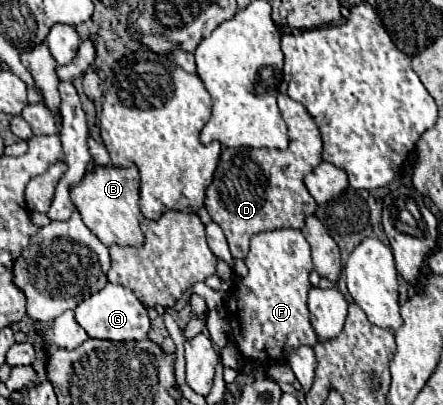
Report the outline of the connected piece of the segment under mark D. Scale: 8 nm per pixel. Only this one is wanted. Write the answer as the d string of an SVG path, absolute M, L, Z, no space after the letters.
M288 94L278 96L278 108L288 124L290 132L290 146L286 150L252 150L252 148L224 148L220 154L218 168L214 172L212 184L206 188L206 210L210 218L224 230L230 252L234 258L246 258L250 248L250 238L260 232L276 230L276 228L302 228L304 218L316 212L316 202L304 186L304 176L314 170L322 162L322 138L314 118L310 118L308 110L292 100Z

